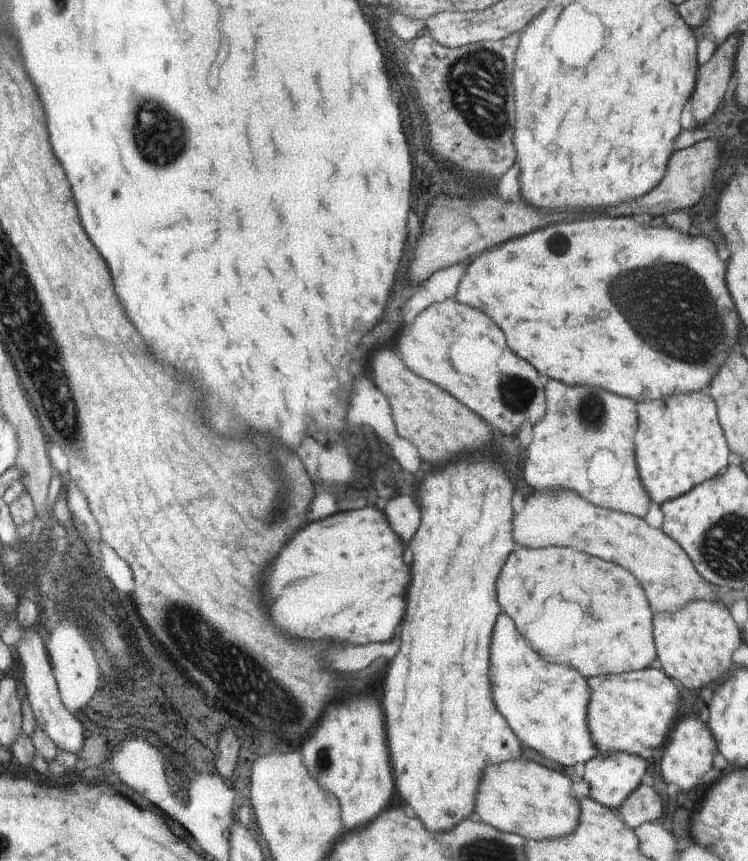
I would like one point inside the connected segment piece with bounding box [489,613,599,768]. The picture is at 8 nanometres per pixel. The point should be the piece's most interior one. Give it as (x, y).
(546, 704)

